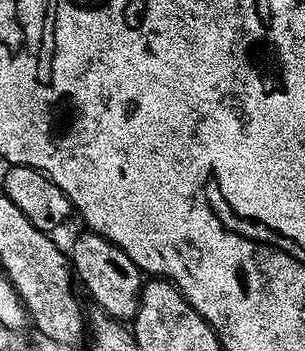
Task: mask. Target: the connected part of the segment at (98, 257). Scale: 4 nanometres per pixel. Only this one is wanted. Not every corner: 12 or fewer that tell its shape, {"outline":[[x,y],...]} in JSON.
{"outline":[[98,232],[69,247],[94,307],[134,321],[145,276]]}

